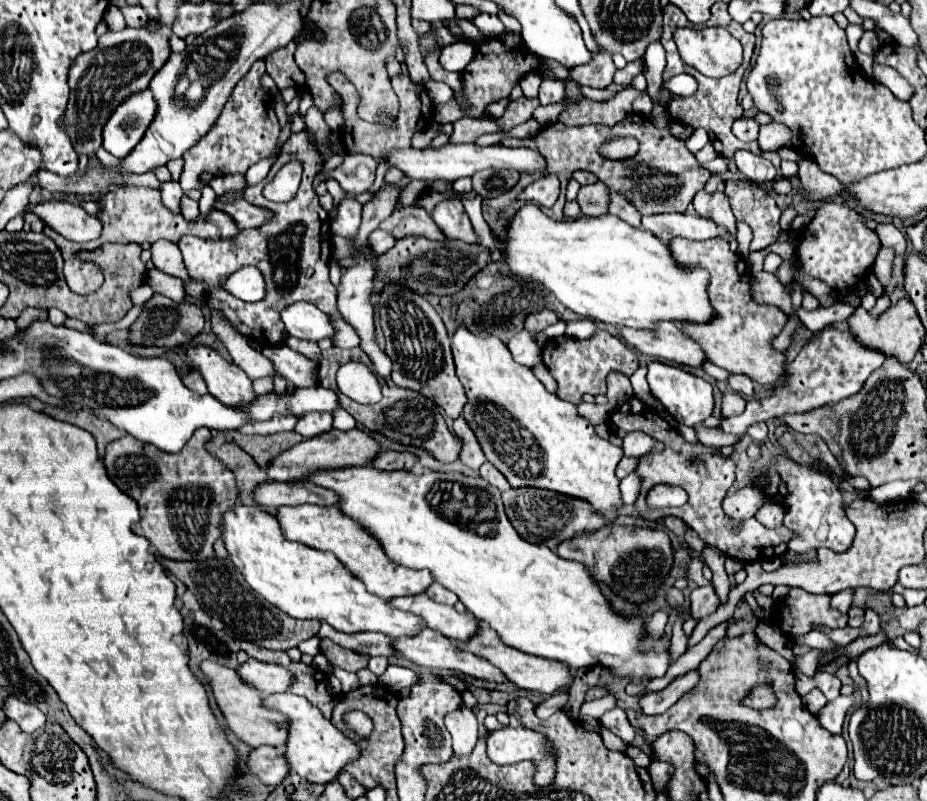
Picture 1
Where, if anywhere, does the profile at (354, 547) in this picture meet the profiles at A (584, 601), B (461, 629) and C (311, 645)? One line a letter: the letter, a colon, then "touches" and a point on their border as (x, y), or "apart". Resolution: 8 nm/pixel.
A: touches (381, 546)
B: touches (405, 595)
C: apart

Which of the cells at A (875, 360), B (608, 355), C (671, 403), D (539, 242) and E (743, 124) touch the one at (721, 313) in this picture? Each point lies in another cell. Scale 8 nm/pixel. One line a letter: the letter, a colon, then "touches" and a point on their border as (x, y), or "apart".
A: touches (781, 376)
B: apart
C: apart
D: touches (706, 287)
E: apart

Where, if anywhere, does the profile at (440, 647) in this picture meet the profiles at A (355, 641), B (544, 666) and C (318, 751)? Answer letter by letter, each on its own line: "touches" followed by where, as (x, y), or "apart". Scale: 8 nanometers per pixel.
A: touches (391, 646)
B: touches (484, 658)
C: apart

